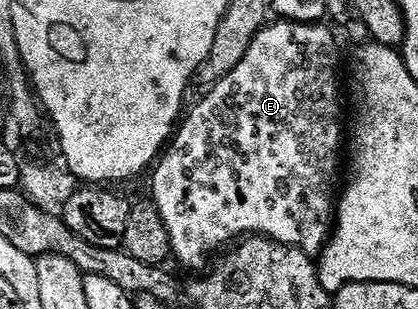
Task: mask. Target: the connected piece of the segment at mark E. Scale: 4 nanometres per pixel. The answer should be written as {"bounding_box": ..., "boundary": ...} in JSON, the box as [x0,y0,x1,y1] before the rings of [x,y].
{"bounding_box":[150,20,344,271],"boundary":[[[276,20],[259,30],[242,64],[238,64],[238,68],[226,75],[209,94],[203,95],[192,111],[187,111],[188,119],[186,114],[162,157],[155,163],[151,171],[150,201],[158,208],[162,224],[166,224],[166,232],[170,232],[172,258],[180,261],[186,269],[203,271],[225,247],[245,236],[272,238],[283,246],[296,246],[309,256],[319,255],[323,251],[334,229],[334,203],[338,198],[336,173],[340,170],[340,145],[344,142],[344,122],[340,117],[344,114],[344,106],[340,103],[340,50],[336,47],[335,36],[326,27],[318,25],[311,21]]]}

